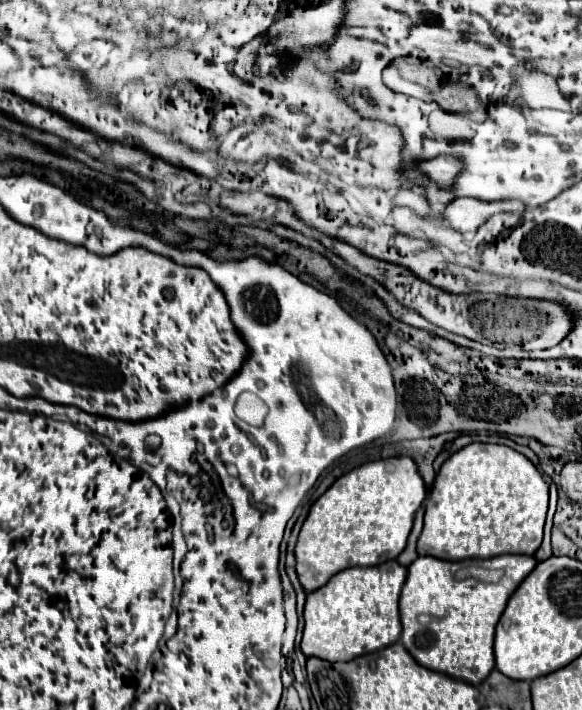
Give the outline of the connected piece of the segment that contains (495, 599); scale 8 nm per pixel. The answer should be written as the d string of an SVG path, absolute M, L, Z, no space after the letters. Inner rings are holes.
M499 555L493 559L475 561L439 561L435 557L417 557L409 567L407 581L401 591L401 641L413 659L443 675L461 679L473 687L481 685L495 667L493 633L507 605L507 599L519 583L537 565L529 555ZM465 563L483 569L501 569L503 577L497 583L483 583L475 577L465 577Z

